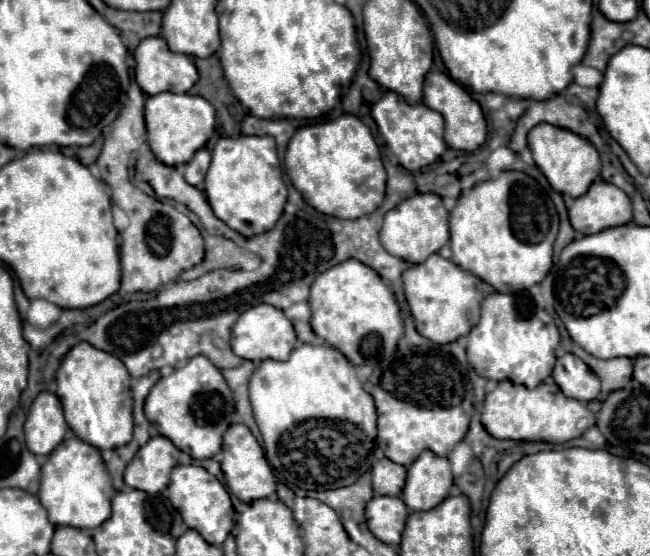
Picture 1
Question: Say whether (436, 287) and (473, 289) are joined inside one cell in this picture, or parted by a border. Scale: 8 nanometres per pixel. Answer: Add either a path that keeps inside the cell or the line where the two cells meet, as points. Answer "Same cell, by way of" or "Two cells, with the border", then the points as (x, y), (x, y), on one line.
Same cell, by way of (453, 296)

